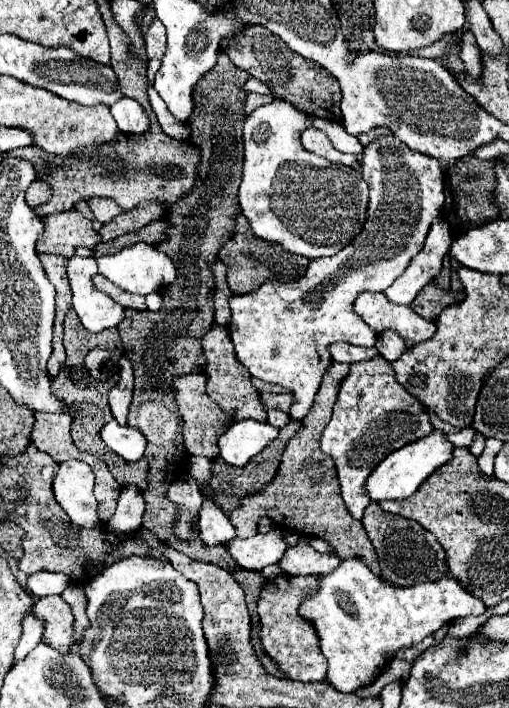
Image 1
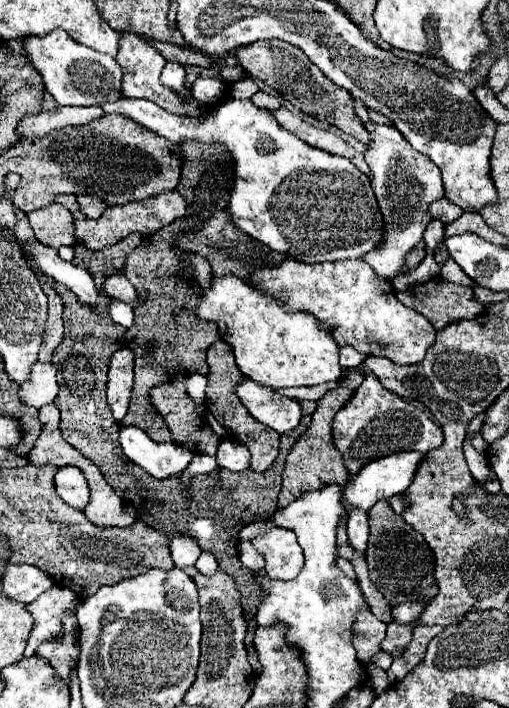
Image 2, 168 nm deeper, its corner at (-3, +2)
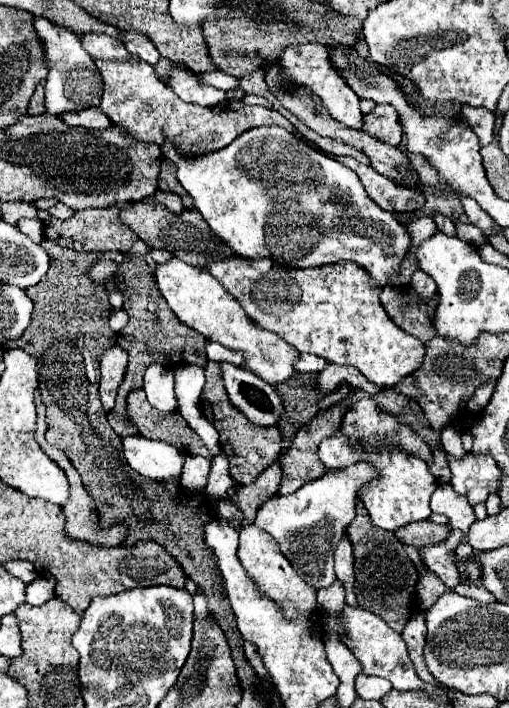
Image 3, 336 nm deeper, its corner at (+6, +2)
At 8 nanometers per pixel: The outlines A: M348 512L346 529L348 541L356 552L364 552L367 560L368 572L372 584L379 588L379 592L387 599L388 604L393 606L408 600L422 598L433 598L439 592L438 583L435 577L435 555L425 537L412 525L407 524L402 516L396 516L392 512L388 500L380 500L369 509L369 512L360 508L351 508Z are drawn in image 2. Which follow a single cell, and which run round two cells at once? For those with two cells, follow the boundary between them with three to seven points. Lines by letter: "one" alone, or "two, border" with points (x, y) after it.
A: two, border (367, 512), (368, 536), (366, 549), (363, 551)

